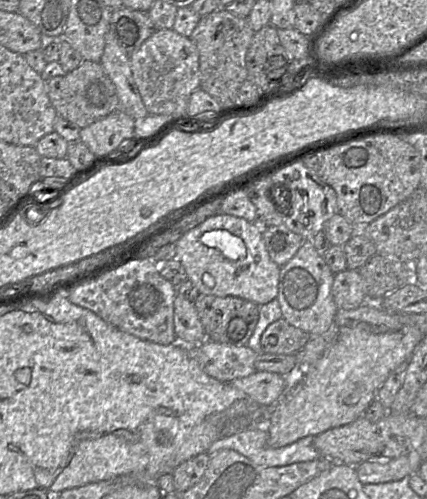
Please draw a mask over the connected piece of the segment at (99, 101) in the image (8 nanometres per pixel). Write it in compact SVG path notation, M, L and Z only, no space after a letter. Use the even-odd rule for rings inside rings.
M82 61L76 69L65 72L61 76L46 79L46 84L48 97L57 115L80 129L120 109L115 85L100 62Z

